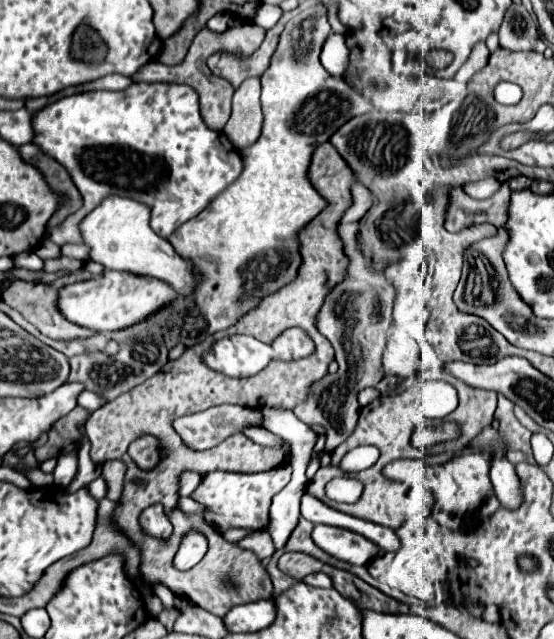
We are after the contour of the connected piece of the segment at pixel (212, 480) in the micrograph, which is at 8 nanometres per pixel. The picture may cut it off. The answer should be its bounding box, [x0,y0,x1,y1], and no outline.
[190,462,292,534]

